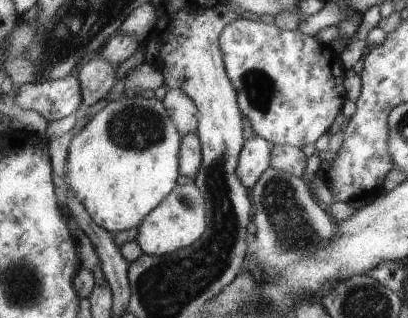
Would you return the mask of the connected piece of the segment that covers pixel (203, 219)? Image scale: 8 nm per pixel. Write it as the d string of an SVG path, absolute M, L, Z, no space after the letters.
M195 182L178 185L172 194L148 215L139 229L136 242L145 255L162 256L190 247L208 230L207 199Z

